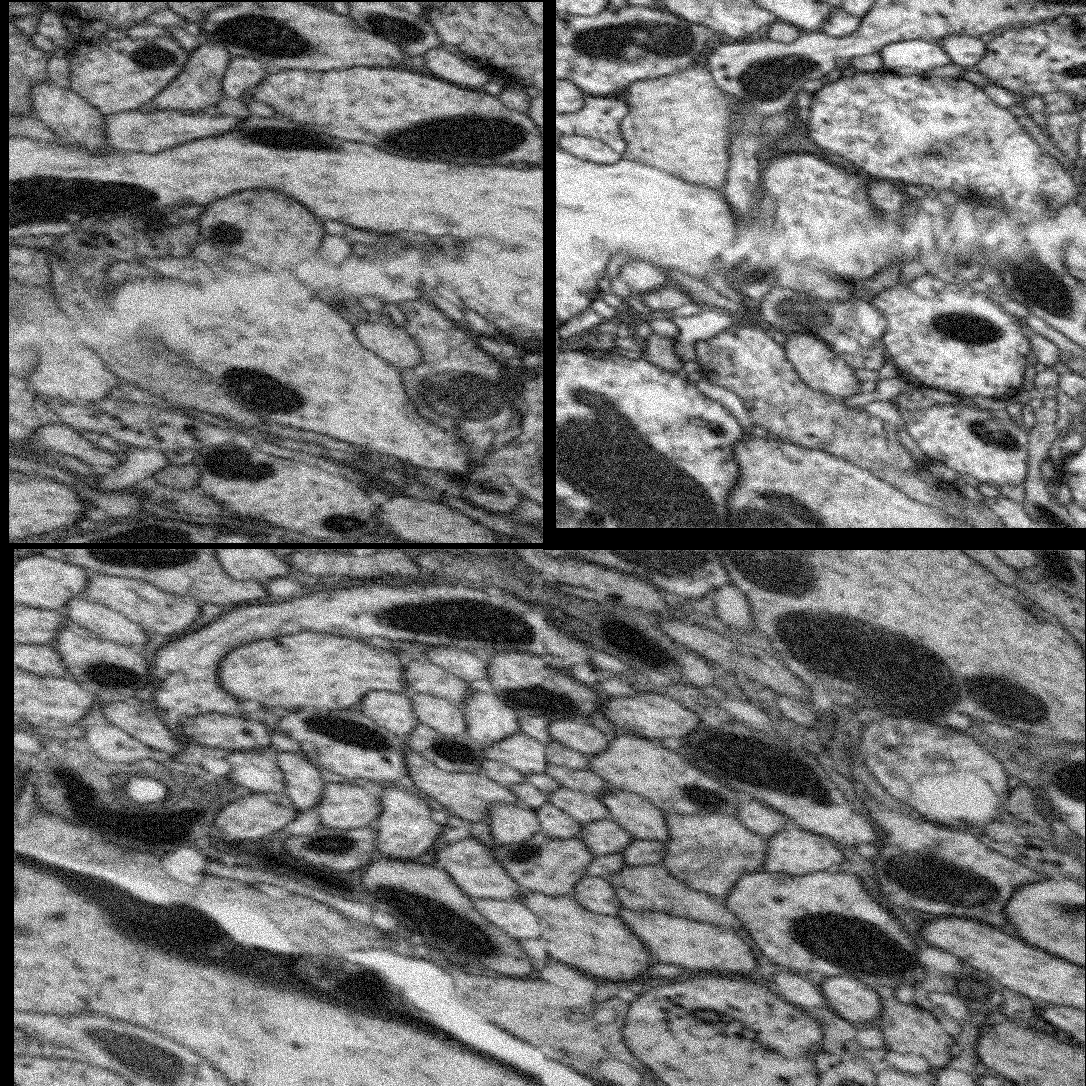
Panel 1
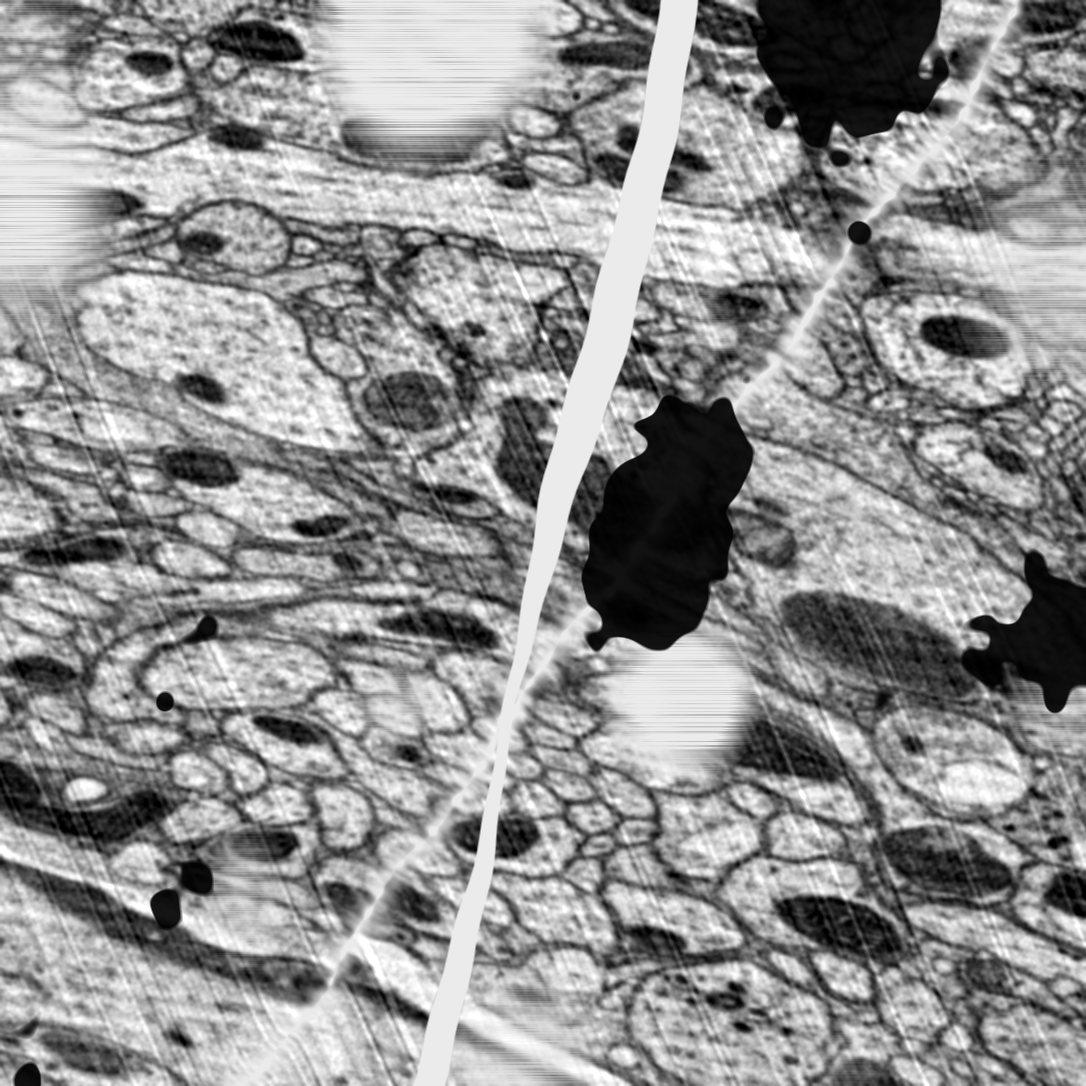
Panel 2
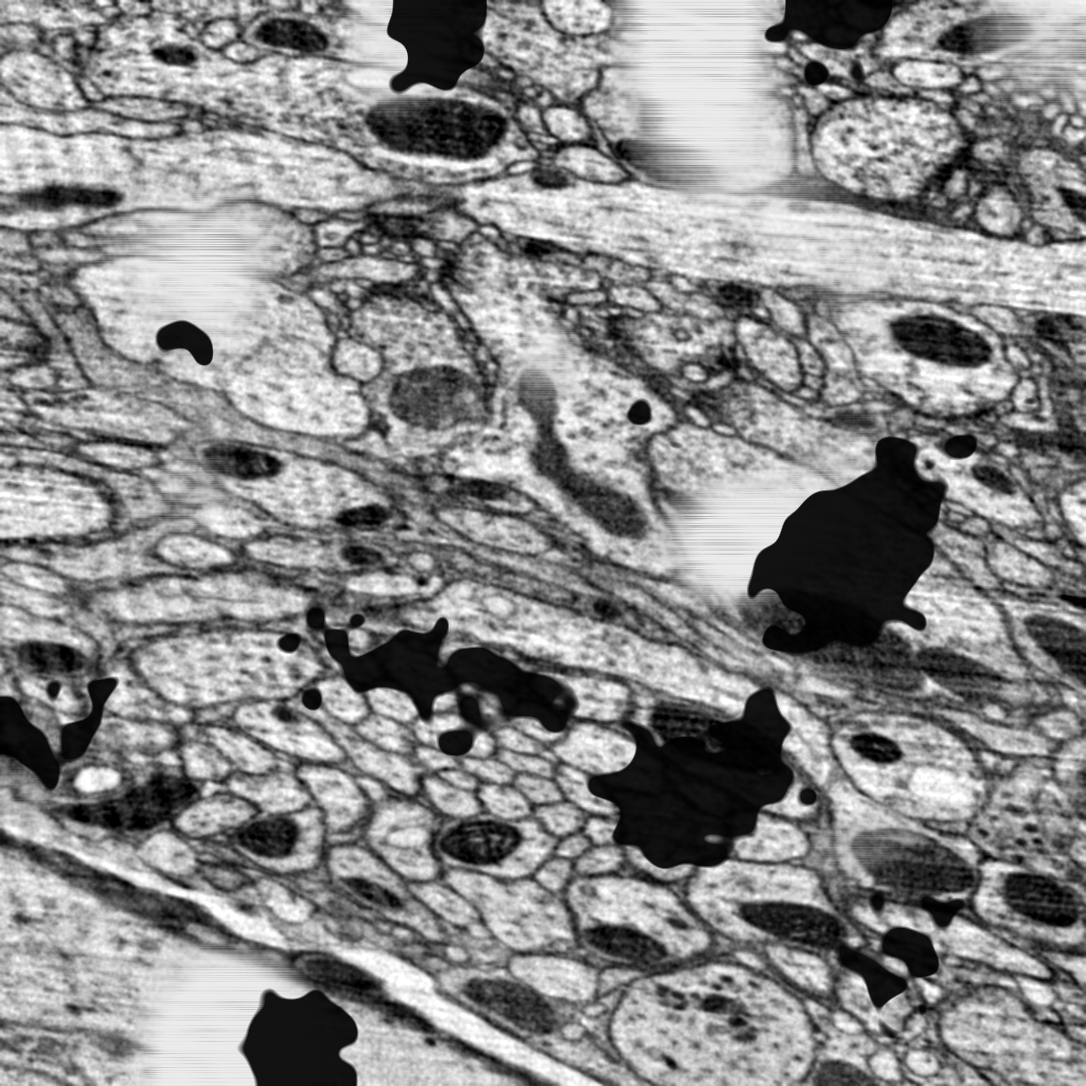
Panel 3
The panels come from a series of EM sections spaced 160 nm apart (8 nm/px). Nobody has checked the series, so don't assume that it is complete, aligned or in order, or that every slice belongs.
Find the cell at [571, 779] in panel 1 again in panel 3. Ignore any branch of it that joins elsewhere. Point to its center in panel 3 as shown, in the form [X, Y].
[524, 764]

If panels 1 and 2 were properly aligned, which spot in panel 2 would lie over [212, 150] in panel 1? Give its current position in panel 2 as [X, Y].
[197, 155]

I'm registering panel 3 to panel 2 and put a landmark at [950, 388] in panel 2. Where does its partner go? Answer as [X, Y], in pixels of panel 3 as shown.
[928, 395]

